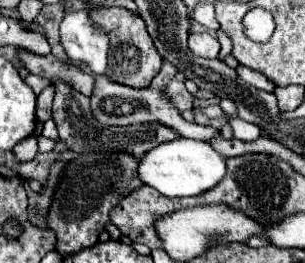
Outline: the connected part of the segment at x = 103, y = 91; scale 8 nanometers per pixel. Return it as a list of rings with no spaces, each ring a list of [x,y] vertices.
[[[100,75],[96,77],[96,85],[94,85],[94,93],[90,97],[92,101],[92,117],[106,127],[126,127],[126,125],[134,125],[134,123],[162,123],[172,127],[174,131],[178,131],[182,137],[188,139],[200,139],[200,141],[212,141],[218,135],[218,129],[214,127],[202,127],[196,123],[188,123],[182,119],[182,115],[170,105],[170,101],[166,99],[166,95],[162,91],[156,89],[132,89],[114,81],[108,81],[108,77]]]

